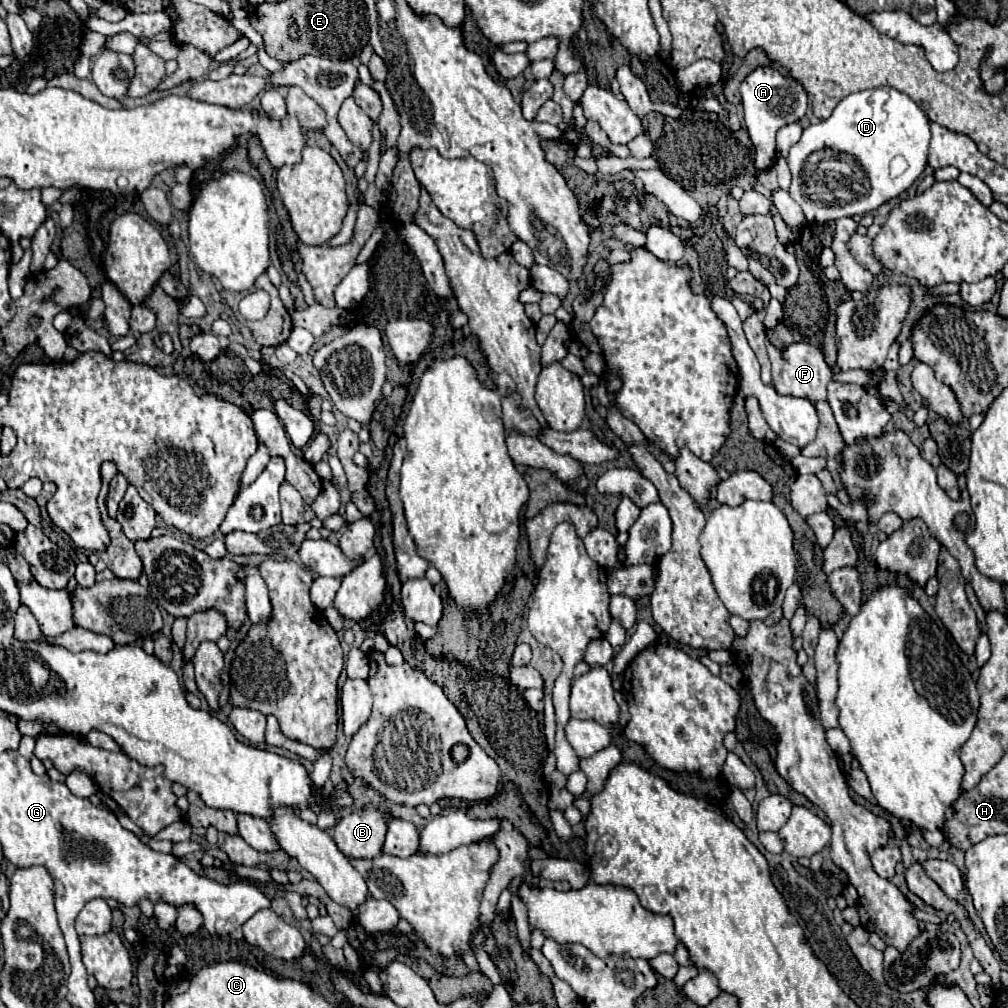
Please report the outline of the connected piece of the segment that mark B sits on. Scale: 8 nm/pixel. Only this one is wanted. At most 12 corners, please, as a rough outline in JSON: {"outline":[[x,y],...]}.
{"outline":[[376,807],[354,809],[332,833],[350,859],[382,853],[388,821]]}

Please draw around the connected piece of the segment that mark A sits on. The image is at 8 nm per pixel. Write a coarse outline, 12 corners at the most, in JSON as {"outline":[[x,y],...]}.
{"outline":[[776,67],[740,85],[756,169],[776,161],[776,131],[808,109],[804,87]]}

